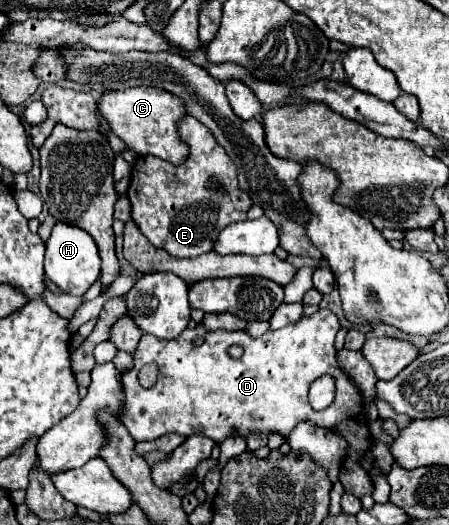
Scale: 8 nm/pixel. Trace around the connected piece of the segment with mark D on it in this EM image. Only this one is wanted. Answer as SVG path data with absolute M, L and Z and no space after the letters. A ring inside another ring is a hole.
M320 308L312 316L302 316L300 322L290 324L280 330L274 330L274 332L268 330L260 338L250 338L246 332L228 332L228 330L210 332L210 330L204 330L202 324L198 324L196 328L186 328L180 334L180 338L172 338L172 340L158 340L152 334L144 334L138 344L138 350L134 354L134 368L130 372L122 374L124 406L120 410L120 420L128 428L128 432L132 434L132 438L136 442L156 440L168 432L174 432L180 436L204 434L204 436L212 438L216 444L224 442L232 434L232 430L238 430L242 436L248 436L250 432L262 432L262 434L278 432L284 436L284 434L290 434L292 428L300 420L308 420L308 422L314 422L316 426L332 428L348 442L348 458L344 460L342 472L340 472L340 482L344 484L344 488L358 498L364 494L372 494L374 484L370 480L370 474L360 466L360 456L366 450L370 450L374 442L372 442L372 436L370 436L370 430L366 424L364 408L360 404L362 396L356 390L356 386L348 380L348 376L336 366L334 338L336 338L338 330L340 330L340 322L338 322L336 314L328 308ZM194 336L202 336L204 344L194 346L192 344ZM232 344L240 344L244 348L242 358L234 360L228 354L228 348ZM150 362L156 362L160 366L160 374L158 374L158 382L150 390L144 390L138 384L138 370ZM324 374L328 374L336 380L336 398L326 410L314 410L308 402L308 388L316 378L320 378Z

